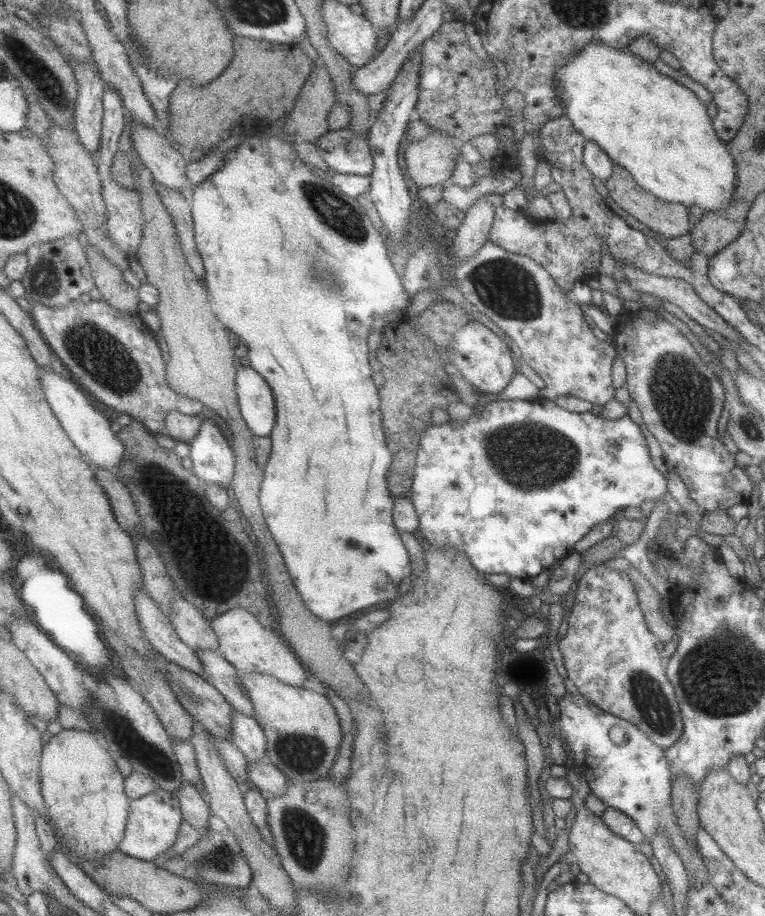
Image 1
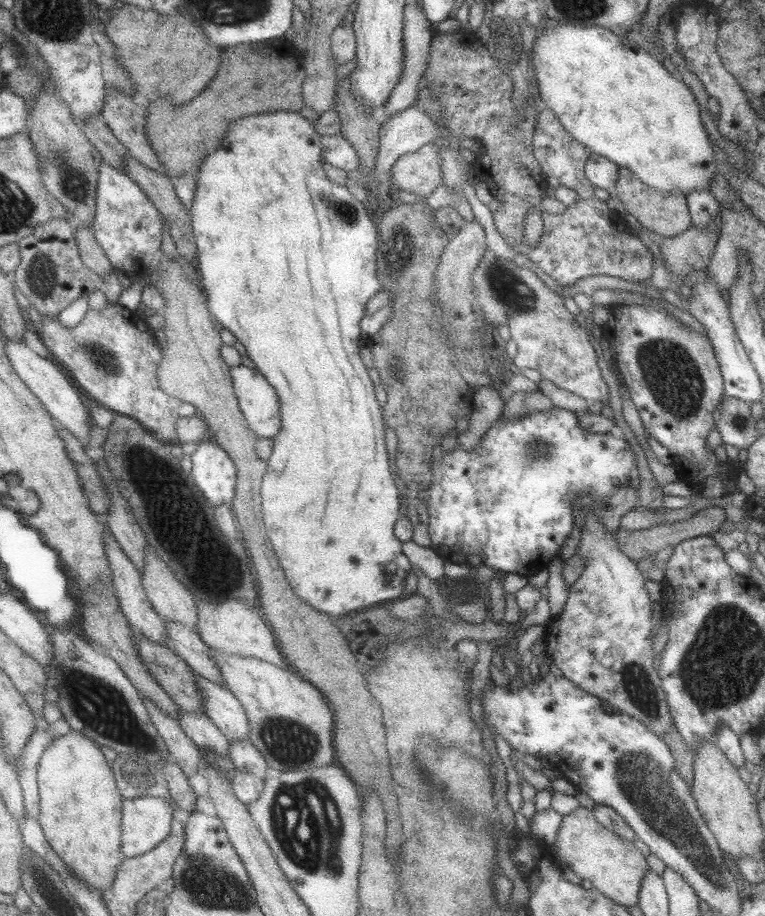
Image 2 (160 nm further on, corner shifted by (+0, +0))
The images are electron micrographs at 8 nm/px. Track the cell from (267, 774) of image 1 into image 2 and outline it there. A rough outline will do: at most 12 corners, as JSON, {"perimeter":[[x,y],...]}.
{"perimeter":[[230,740],[235,770],[265,777],[267,763],[249,740]]}

